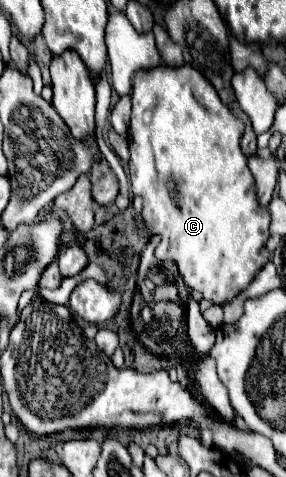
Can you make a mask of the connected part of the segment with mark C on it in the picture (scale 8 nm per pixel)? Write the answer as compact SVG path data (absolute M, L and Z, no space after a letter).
M166 66L136 72L132 78L132 122L130 122L130 188L144 200L144 222L162 242L156 258L174 260L186 286L198 290L206 300L228 302L244 290L256 272L270 260L266 242L270 238L268 210L258 206L254 178L240 152L244 124L220 102L214 86L192 66Z

